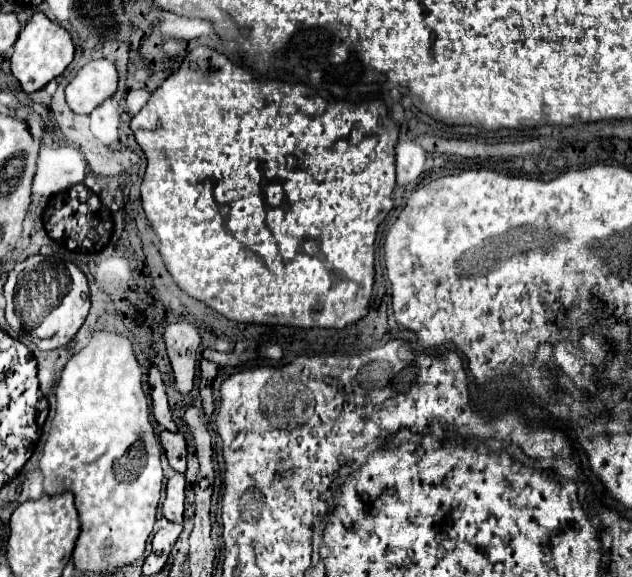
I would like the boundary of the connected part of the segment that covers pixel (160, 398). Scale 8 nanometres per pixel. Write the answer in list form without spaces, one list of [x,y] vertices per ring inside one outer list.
[[[155,366],[149,368],[147,372],[147,384],[149,384],[149,392],[151,392],[151,400],[153,400],[153,406],[151,406],[151,412],[157,420],[157,424],[161,424],[165,430],[169,432],[177,432],[177,426],[175,422],[171,420],[171,410],[169,410],[169,404],[167,404],[167,394],[165,394],[165,386],[161,382],[161,374]]]

